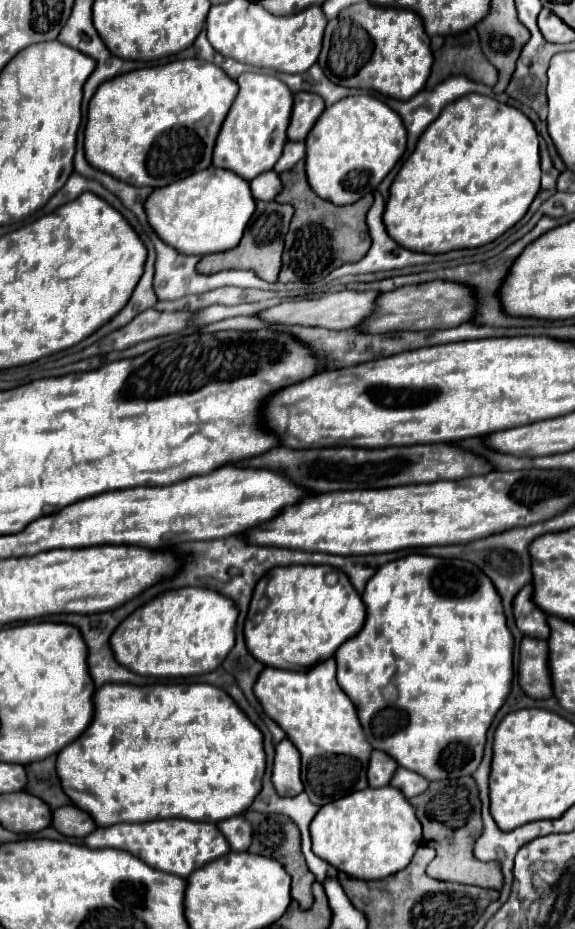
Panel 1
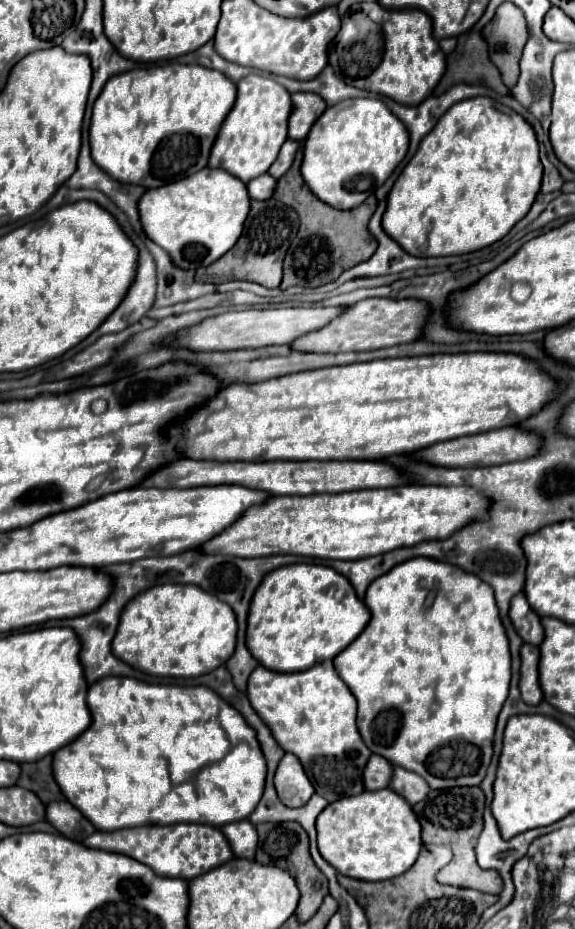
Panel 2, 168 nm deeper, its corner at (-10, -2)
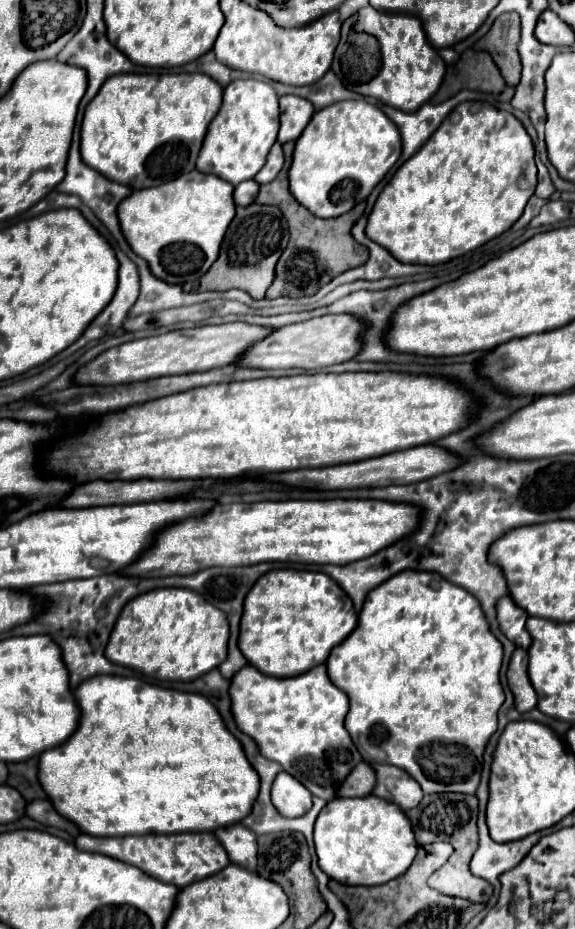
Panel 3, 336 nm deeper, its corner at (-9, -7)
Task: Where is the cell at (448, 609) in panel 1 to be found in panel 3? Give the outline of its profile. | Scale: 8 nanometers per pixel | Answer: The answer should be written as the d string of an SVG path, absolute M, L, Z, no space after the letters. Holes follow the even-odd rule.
M403 570L397 576L389 578L385 584L373 588L369 596L365 598L363 610L359 614L359 624L357 628L337 646L327 658L327 674L329 680L347 694L349 698L349 712L345 716L345 728L361 752L365 762L373 764L393 764L397 768L403 768L409 772L419 786L423 788L425 794L439 794L439 792L463 792L463 794L475 794L479 786L479 776L481 776L481 756L487 746L487 740L491 734L497 730L497 710L503 704L505 696L501 690L499 682L499 668L501 668L501 658L503 658L503 646L501 642L491 634L489 624L483 616L483 610L477 602L477 598L463 588L457 588L457 584L449 584L443 576L437 576L433 572L417 572L417 570Z

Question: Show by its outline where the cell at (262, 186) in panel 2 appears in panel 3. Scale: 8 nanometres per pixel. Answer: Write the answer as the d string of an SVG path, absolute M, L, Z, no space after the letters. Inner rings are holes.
M245 180L245 184L235 186L233 200L235 200L235 204L239 204L239 206L249 206L249 204L255 202L257 192L259 192L259 184L257 184L255 180Z

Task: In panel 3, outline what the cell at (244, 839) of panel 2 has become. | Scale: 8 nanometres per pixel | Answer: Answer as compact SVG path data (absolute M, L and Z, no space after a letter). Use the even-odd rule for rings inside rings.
M233 824L227 828L215 830L217 840L229 854L229 860L247 870L255 870L257 866L257 836L245 828L243 824Z

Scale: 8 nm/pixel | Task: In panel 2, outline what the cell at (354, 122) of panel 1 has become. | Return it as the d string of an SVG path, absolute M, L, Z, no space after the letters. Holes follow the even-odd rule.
M346 99L318 117L304 141L302 177L310 191L336 209L352 209L374 195L408 151L402 121L378 99Z

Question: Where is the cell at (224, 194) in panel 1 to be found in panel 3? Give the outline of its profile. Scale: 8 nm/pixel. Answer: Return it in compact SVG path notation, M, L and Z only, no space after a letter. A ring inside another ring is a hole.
M197 170L171 180L169 184L133 190L117 208L117 218L121 224L121 232L131 246L131 250L149 262L153 276L167 284L185 284L201 278L209 266L217 260L223 236L227 226L235 216L235 202L233 202L233 186L213 174L201 174Z

